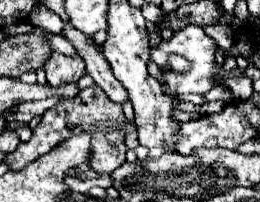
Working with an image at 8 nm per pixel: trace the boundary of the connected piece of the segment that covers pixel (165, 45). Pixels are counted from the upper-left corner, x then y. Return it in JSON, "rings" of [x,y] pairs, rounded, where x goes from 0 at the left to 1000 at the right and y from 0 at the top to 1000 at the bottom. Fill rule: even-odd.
{"rings":[[[723,119],[708,139],[692,139],[692,158],[669,158],[654,198],[615,198],[615,218],[600,238],[577,238],[577,287],[631,347],[631,396],[646,416],[654,446],[685,446],[692,465],[715,465],[715,455],[738,455],[738,465],[785,465],[800,455],[808,436],[823,436],[823,356],[838,347],[862,386],[869,376],[931,376],[938,347],[908,337],[908,347],[869,347],[862,327],[854,337],[831,337],[831,277],[823,277],[823,238],[831,208],[785,168],[785,149],[769,129],[746,129],[746,119]],[[654,267],[692,267],[708,277],[731,317],[738,317],[738,347],[723,366],[669,366],[654,337],[646,337],[646,277]]]}

